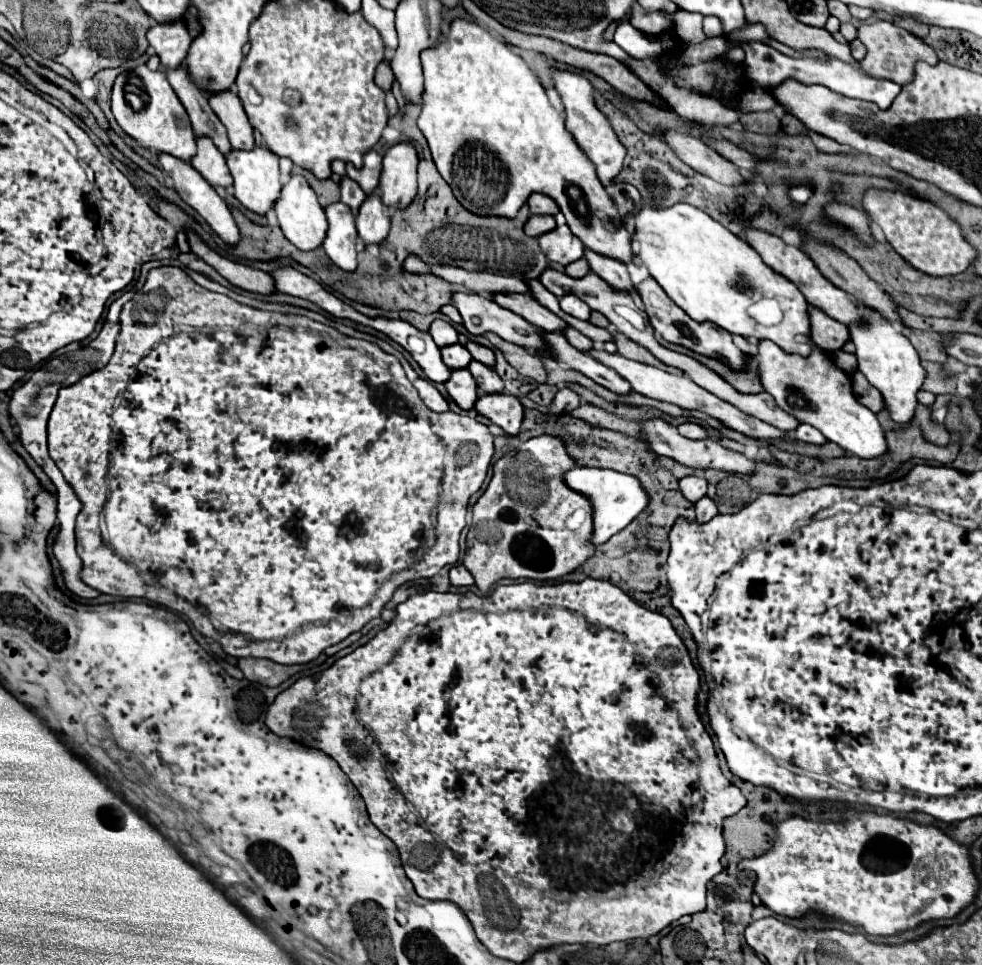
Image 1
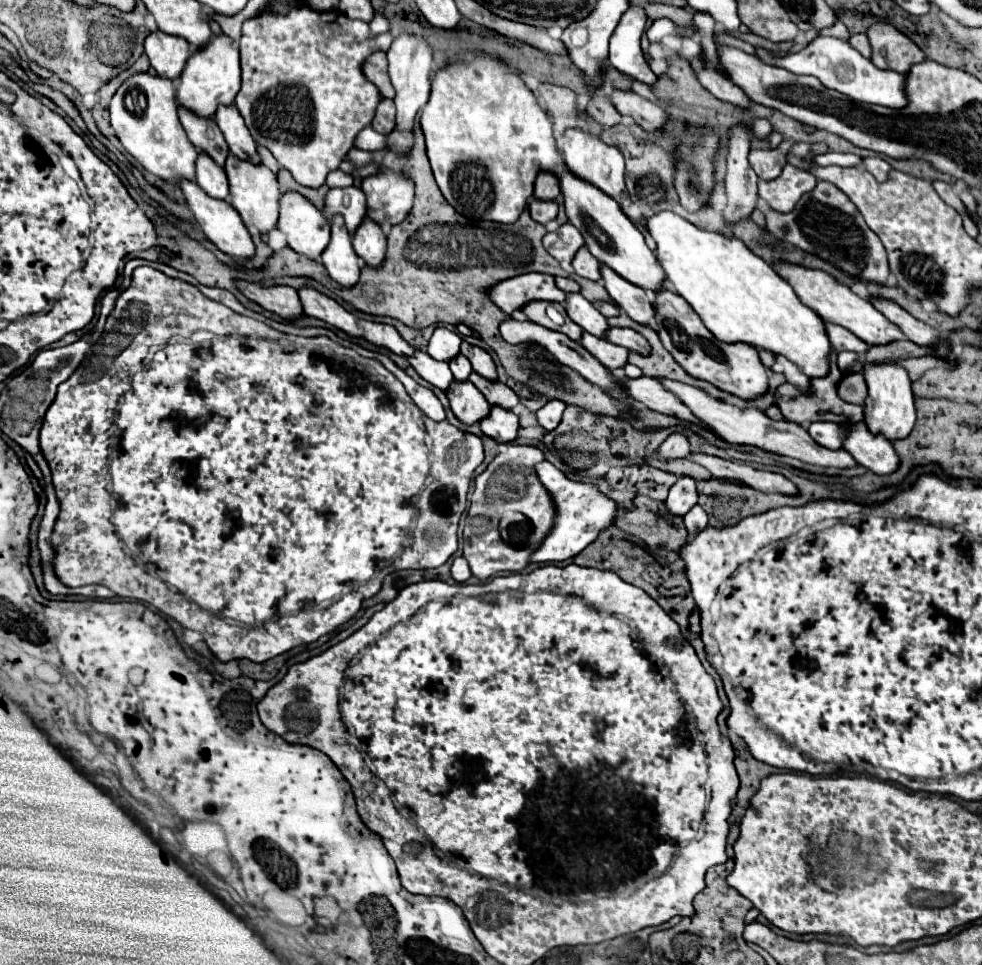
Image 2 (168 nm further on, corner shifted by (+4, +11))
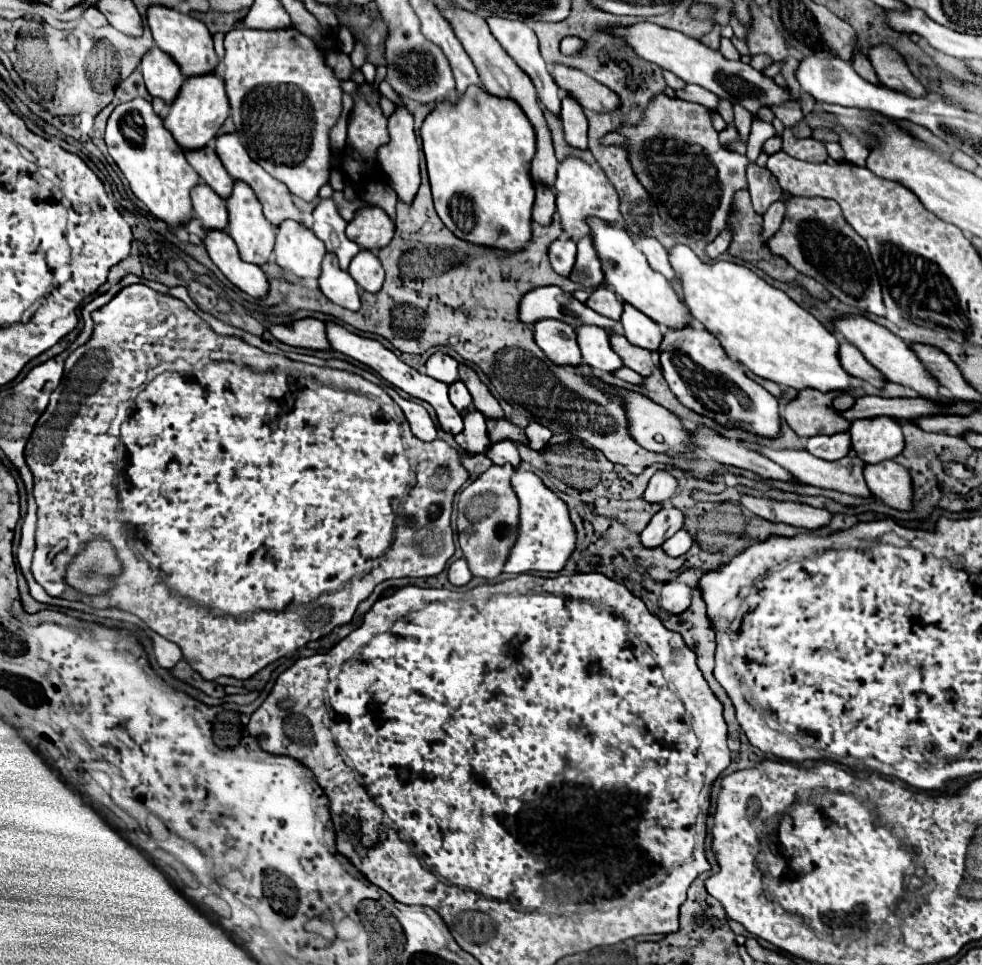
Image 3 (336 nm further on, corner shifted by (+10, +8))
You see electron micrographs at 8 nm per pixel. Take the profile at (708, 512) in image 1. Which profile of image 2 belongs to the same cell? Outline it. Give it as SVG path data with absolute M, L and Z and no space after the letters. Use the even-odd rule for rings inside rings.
M699 504L693 506L693 510L689 510L689 514L685 514L683 524L685 524L685 530L687 530L689 536L699 534L701 530L707 528L707 514L705 514L705 510Z

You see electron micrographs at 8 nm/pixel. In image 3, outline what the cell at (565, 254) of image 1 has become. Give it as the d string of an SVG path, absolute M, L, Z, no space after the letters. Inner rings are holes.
M559 237L555 243L551 243L551 249L547 251L547 257L551 261L551 267L555 273L567 277L575 263L575 241L567 241L567 237Z

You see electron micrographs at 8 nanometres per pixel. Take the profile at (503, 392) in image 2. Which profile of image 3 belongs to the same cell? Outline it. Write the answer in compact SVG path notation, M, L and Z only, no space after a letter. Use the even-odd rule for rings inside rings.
M501 417L501 421L491 421L487 419L487 431L489 431L489 439L491 441L501 441L501 439L511 439L511 441L521 441L527 443L525 431L517 425L513 425L509 419Z

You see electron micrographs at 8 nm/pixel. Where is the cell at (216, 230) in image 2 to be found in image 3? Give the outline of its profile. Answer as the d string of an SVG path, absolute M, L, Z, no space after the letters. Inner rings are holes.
M205 231L203 245L211 261L223 271L223 275L233 285L237 285L251 297L263 297L267 293L265 273L259 269L259 265L251 265L239 257L239 249L235 249L235 241L227 231Z

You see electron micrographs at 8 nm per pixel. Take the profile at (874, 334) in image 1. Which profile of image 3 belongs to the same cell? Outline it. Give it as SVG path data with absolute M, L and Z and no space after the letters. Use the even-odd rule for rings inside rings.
M879 415L879 417L865 417L865 419L855 419L851 423L851 447L857 451L857 457L867 463L879 463L885 459L893 459L903 451L903 429L899 419Z

